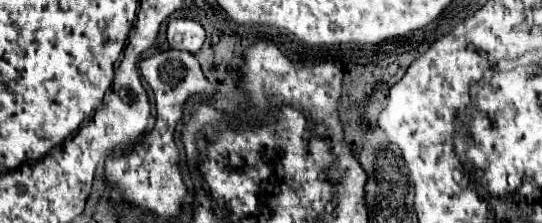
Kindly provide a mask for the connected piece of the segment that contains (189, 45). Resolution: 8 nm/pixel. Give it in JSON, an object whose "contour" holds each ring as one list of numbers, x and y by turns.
{"contour":[[174,18,166,26,166,40,172,48,176,50,186,50,186,52,198,52,204,44,204,28,196,20,188,18]]}

